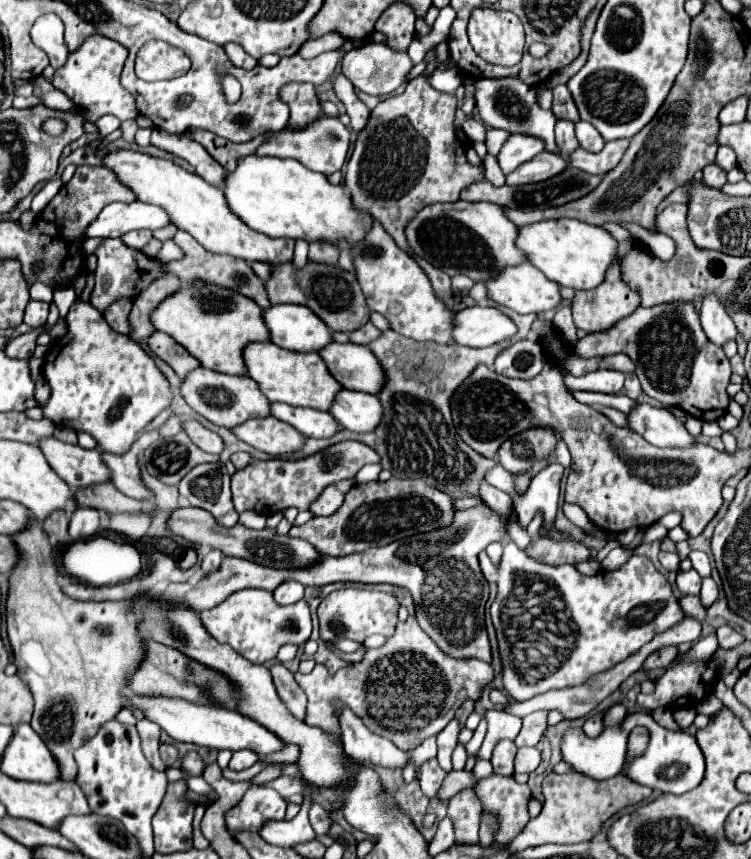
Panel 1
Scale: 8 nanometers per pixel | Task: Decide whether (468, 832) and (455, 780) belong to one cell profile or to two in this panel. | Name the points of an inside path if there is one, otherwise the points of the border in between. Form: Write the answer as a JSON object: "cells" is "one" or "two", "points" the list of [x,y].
{"cells":"two","points":[[450,801],[450,798],[453,798],[456,794],[458,794],[458,792],[460,792],[460,790],[463,790],[464,788],[473,787]]}

